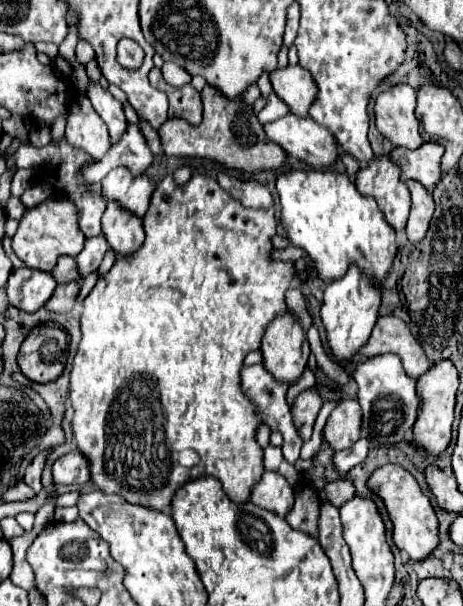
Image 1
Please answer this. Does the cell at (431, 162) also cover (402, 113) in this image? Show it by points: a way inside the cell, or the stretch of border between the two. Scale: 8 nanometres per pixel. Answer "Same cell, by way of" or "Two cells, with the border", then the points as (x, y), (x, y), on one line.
Two cells, with the border (394, 147), (401, 147), (407, 150), (417, 150), (417, 148), (420, 148), (424, 144), (424, 141)

